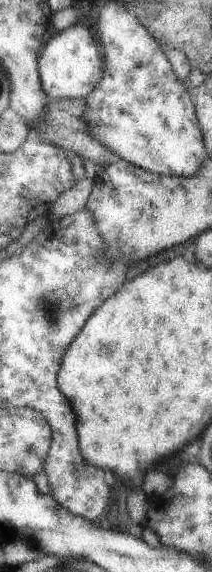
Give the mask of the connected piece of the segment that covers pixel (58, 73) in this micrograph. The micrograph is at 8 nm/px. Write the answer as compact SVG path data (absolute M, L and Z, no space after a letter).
M79 19L57 33L48 34L36 59L39 85L47 100L83 99L99 83L103 66L99 43L93 40L86 19Z

